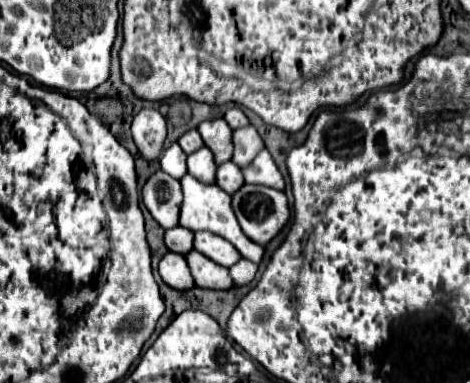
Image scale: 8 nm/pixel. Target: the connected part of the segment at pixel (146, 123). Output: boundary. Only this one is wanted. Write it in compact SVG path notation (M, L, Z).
M143 109L131 125L133 141L147 163L159 161L165 143L165 119L157 109Z

